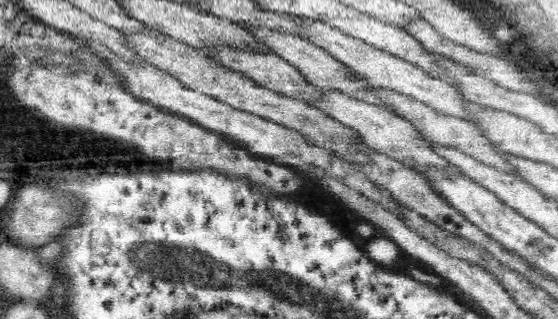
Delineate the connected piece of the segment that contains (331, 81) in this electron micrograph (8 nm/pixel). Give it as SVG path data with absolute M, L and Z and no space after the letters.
M256 28L246 29L253 31L260 40L264 40L269 47L274 49L276 55L300 70L300 72L304 74L304 77L316 87L336 89L340 93L343 93L354 100L359 100L371 104L372 106L376 106L376 108L380 108L380 110L389 111L390 113L394 112L396 114L396 110L394 110L395 108L392 105L385 103L376 92L372 90L373 86L370 82L359 77L354 70L342 63L342 61L335 59L328 51L290 34L258 30Z

